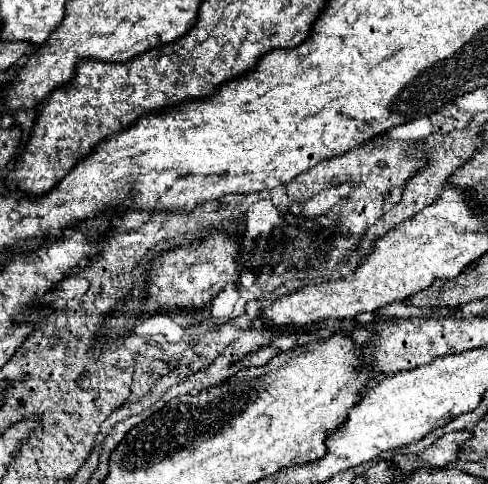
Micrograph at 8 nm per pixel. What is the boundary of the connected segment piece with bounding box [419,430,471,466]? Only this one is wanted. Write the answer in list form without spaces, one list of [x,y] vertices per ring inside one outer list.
[[[459,430],[459,432],[449,432],[441,436],[437,442],[433,442],[427,450],[423,450],[419,456],[427,460],[427,466],[447,466],[457,460],[459,446],[471,438],[471,432]]]

